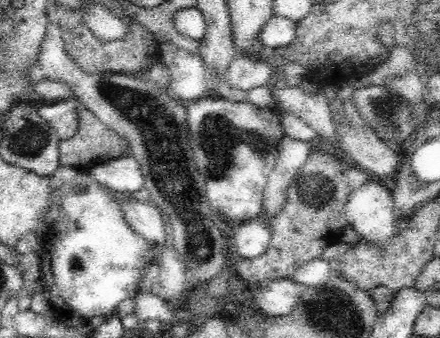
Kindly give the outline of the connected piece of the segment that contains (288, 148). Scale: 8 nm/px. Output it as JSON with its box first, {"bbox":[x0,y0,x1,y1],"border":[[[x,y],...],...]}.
{"bbox":[262,137,311,221],"border":[[[284,137],[278,147],[275,167],[263,191],[262,216],[270,221],[282,211],[290,183],[297,177],[311,152],[311,143]]]}

